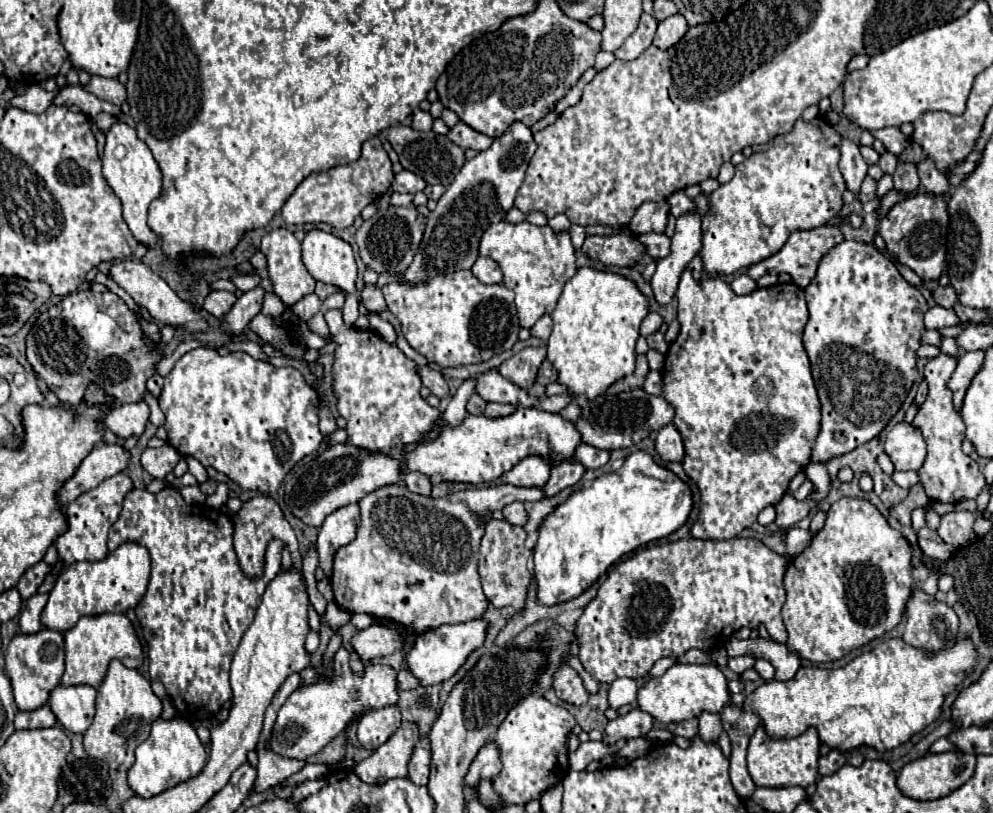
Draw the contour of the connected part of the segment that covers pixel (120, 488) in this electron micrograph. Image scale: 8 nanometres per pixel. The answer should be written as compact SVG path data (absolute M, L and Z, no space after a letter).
M120 472L120 474L114 474L114 476L106 478L96 488L84 492L82 496L78 496L74 502L70 502L66 506L64 514L66 514L68 528L66 528L64 534L60 534L56 538L58 558L66 566L70 566L72 562L80 562L80 560L90 560L90 562L104 560L108 556L108 548L106 548L108 530L118 520L120 510L122 510L122 500L130 490L132 490L130 478Z

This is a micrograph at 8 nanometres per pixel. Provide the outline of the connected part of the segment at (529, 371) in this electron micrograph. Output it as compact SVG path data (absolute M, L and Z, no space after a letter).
M530 346L530 348L520 350L512 358L508 358L506 362L502 362L498 372L504 378L518 384L520 388L528 390L528 386L536 380L536 372L538 372L544 358L546 358L546 348L544 346L538 346L538 348Z

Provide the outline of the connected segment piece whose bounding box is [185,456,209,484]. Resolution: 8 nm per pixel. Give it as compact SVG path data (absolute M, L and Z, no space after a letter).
M186 456L185 459L188 465L188 471L197 479L199 484L208 480L209 477L206 468L200 462L190 456Z

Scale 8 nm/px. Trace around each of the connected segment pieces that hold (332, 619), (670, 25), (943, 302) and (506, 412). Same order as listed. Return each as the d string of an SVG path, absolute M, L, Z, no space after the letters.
M328 602L326 612L320 614L320 620L322 620L326 626L330 626L332 630L338 630L338 628L342 628L344 624L350 622L350 614L348 614L346 610L342 610L336 602Z
M674 14L672 18L660 20L658 30L656 30L656 38L654 38L654 46L666 50L666 48L674 46L686 32L688 32L688 24L682 14Z
M946 286L946 288L938 288L936 292L934 292L934 298L936 298L936 302L940 304L940 306L944 306L944 308L952 308L956 302L958 302L958 296L956 296L956 292L952 290L952 286Z
M490 402L484 410L484 416L488 418L502 418L502 416L510 416L516 412L516 406L510 406L510 404L494 404Z

